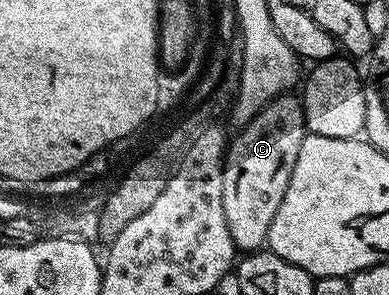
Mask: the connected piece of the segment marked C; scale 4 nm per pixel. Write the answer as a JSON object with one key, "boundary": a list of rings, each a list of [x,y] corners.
{"boundary":[[[295,94],[278,96],[236,132],[239,133],[236,134],[235,140],[233,136],[230,141],[223,162],[221,202],[225,206],[225,222],[229,226],[229,234],[236,249],[240,253],[250,254],[260,251],[267,243],[269,226],[273,226],[273,218],[281,207],[281,198],[285,198],[285,190],[289,190],[289,178],[293,178],[293,166],[297,166],[297,154],[301,150],[301,142],[309,134],[307,119],[303,116],[302,99]]]}

